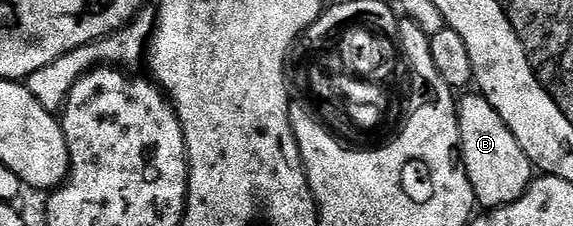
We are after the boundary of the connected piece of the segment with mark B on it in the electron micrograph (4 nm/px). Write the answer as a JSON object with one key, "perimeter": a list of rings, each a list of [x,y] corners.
{"perimeter":[[[480,93],[472,94],[466,94],[464,96],[466,99],[462,98],[457,105],[457,120],[459,121],[459,133],[461,134],[461,146],[459,148],[461,163],[464,165],[467,177],[471,181],[471,189],[477,198],[477,207],[481,209],[505,207],[519,197],[523,197],[523,193],[535,178],[535,168],[532,161],[527,157],[527,153],[523,153],[519,141],[515,141],[511,129],[507,129],[503,117],[499,117],[499,113],[495,113],[491,101],[487,101],[484,95]]]}

